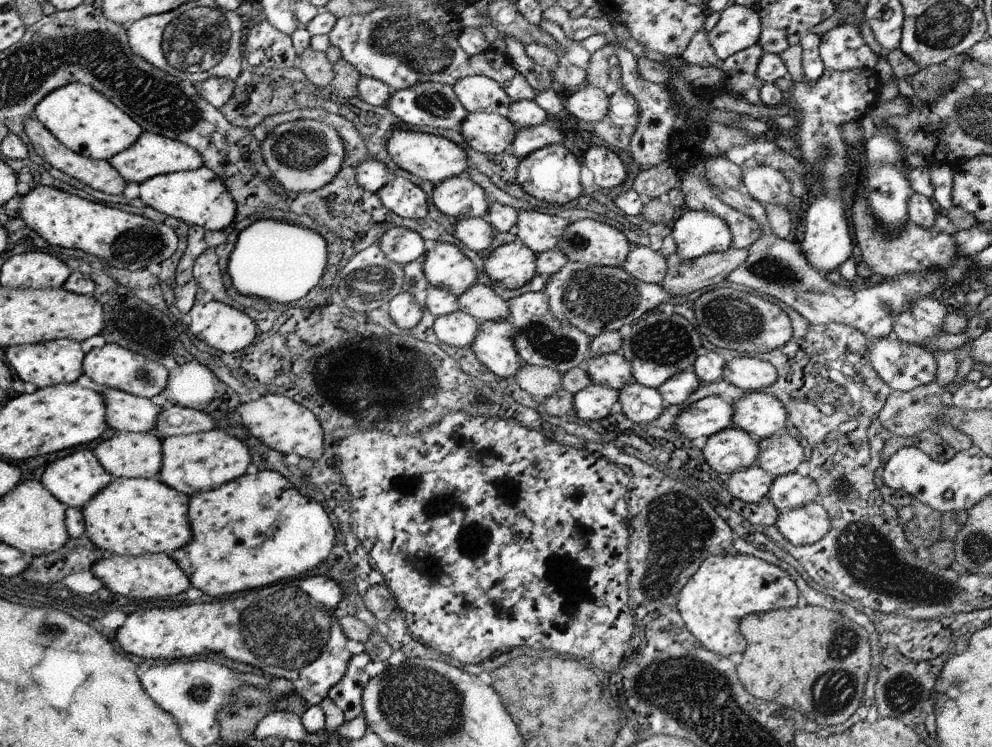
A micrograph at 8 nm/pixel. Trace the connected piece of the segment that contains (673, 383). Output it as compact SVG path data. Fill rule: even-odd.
M692 370L677 372L657 389L662 395L664 407L678 406L698 388L701 382Z

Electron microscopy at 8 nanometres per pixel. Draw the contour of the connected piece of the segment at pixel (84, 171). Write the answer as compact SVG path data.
M35 116L28 118L23 125L36 154L41 156L48 164L51 164L52 167L61 170L72 178L77 178L84 184L88 184L94 190L100 190L100 192L106 192L106 194L123 194L124 186L128 182L107 160L87 157L83 153L69 149L51 132L51 129L47 128L47 125L40 122Z

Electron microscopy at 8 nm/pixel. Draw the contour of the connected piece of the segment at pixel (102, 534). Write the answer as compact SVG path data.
M117 478L80 509L85 533L95 547L105 554L133 557L147 553L169 554L191 542L189 500L189 496L158 478Z

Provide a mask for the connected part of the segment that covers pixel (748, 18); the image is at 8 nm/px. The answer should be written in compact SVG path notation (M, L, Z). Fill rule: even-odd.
M729 4L721 10L720 18L707 39L714 48L716 56L725 61L729 56L758 43L761 31L761 17L756 9Z

